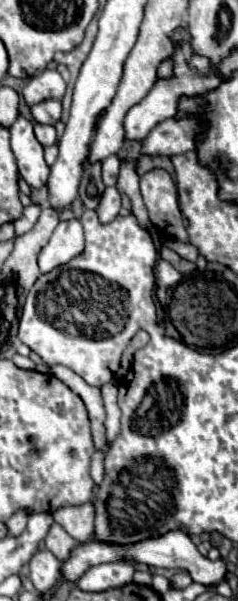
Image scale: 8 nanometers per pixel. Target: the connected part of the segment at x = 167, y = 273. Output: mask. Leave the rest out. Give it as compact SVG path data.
M159 259L159 263L157 263L157 281L159 283L157 285L159 287L171 287L171 285L177 285L179 279L181 279L181 273L173 265L169 265L167 261Z

